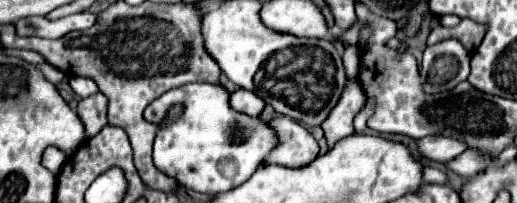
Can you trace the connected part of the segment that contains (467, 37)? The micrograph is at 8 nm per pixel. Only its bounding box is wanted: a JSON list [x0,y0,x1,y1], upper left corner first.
[427,18,487,50]

